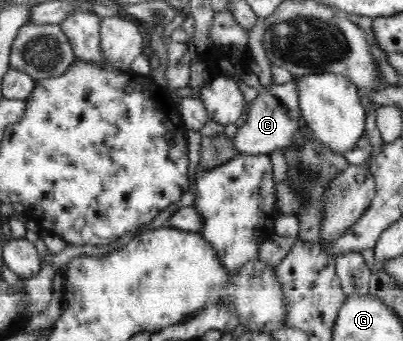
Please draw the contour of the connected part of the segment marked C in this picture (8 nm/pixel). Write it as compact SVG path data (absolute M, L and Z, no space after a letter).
M249 66L241 68L239 74L241 80L257 90L257 97L252 101L249 112L247 113L247 120L243 126L238 128L238 131L232 138L233 146L241 155L269 155L273 150L283 149L285 146L289 146L295 133L299 133L300 126L297 115L293 115L289 108L283 107L279 100L269 93L266 87L260 84L257 74L250 70Z

